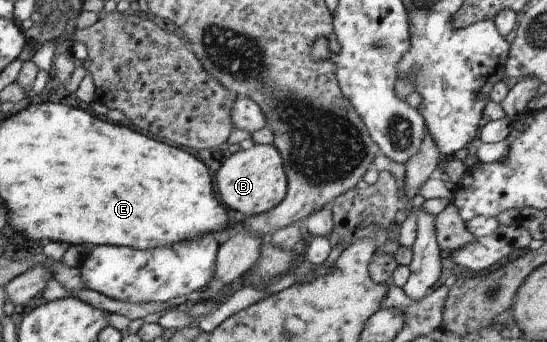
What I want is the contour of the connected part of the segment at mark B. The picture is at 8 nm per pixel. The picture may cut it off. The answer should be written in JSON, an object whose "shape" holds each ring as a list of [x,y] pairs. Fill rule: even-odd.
{"shape":[[[254,144],[231,154],[216,171],[215,190],[219,204],[229,212],[250,217],[271,210],[281,202],[286,191],[286,176],[279,151],[271,144]]]}

